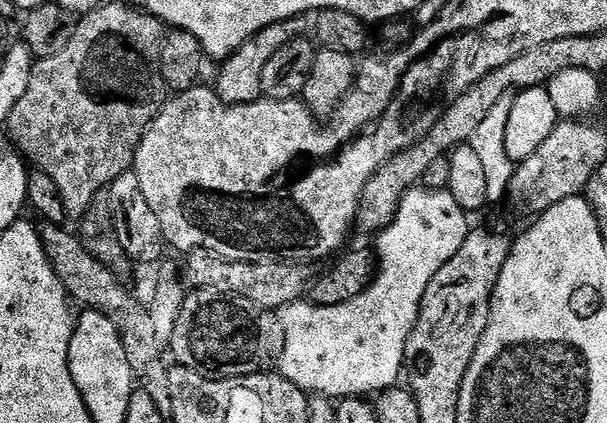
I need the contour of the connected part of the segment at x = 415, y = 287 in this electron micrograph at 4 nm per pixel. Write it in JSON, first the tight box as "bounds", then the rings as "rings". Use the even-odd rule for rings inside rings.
{"bounds":[277,186,469,398],"rings":[[[416,186],[410,192],[405,194],[405,198],[401,202],[401,206],[397,210],[397,214],[393,218],[393,222],[386,230],[378,233],[379,252],[377,251],[377,275],[372,280],[371,285],[365,289],[360,296],[353,298],[349,302],[345,302],[341,306],[317,306],[310,302],[296,302],[288,308],[282,309],[281,319],[283,321],[283,329],[285,330],[285,350],[281,354],[277,365],[278,371],[289,382],[293,382],[301,391],[308,394],[318,394],[320,397],[330,398],[367,398],[374,394],[382,394],[388,388],[394,388],[400,383],[399,375],[404,375],[405,361],[407,359],[407,343],[415,329],[415,323],[419,317],[419,307],[425,298],[425,290],[429,290],[429,282],[433,282],[433,278],[441,270],[441,266],[445,266],[445,262],[449,262],[449,258],[453,258],[453,254],[457,254],[457,250],[461,250],[461,246],[465,242],[469,231],[468,213],[463,211],[463,207],[455,200],[455,195],[450,190],[442,192],[431,192],[422,186]]]}

